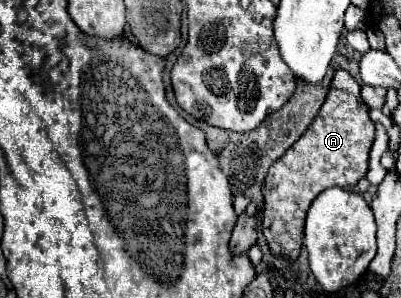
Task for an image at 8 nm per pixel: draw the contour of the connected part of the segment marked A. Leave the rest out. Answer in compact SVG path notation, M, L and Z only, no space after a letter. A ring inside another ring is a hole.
M336 71L326 103L314 123L278 161L274 161L264 179L262 233L274 255L284 255L292 261L298 259L306 211L318 193L334 185L354 191L356 183L368 171L368 153L374 141L374 131L376 127L368 117L368 107L360 99L360 85L348 71Z

